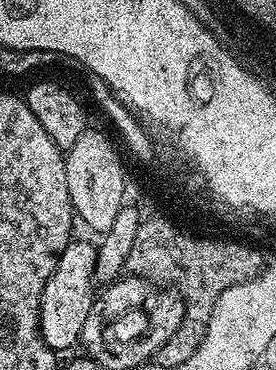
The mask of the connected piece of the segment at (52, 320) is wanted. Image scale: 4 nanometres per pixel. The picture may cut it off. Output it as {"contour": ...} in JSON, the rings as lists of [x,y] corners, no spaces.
{"contour":[[[70,241],[69,247],[59,256],[55,272],[47,280],[41,297],[41,335],[55,352],[69,350],[78,345],[85,314],[95,299],[94,272],[97,246],[92,242]]]}

